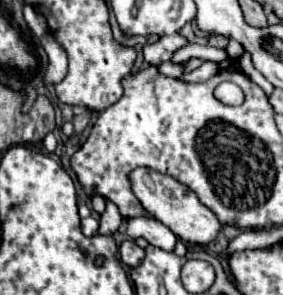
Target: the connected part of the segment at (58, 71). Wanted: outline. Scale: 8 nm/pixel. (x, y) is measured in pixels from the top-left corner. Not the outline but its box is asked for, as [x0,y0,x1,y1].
[41,35,67,85]

